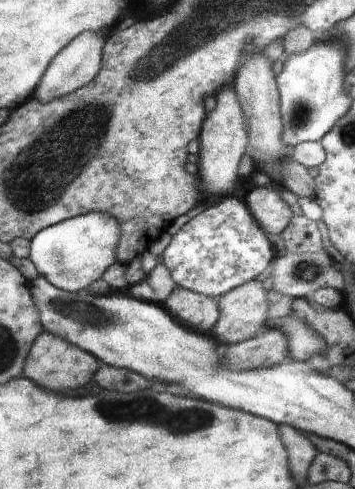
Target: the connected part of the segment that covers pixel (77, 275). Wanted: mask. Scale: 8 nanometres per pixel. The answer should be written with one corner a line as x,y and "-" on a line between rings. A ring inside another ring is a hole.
89,212
53,224
42,229
30,239
30,256
27,264
34,275
44,277
51,285
66,292
81,292
90,287
94,281
101,280
105,270
118,261
117,247
121,243
122,228
120,221
106,212

